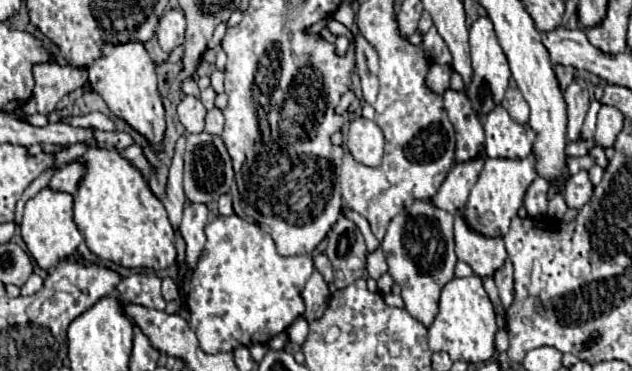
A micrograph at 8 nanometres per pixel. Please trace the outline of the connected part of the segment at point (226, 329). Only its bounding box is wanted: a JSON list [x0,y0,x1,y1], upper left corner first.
[186,217,314,355]

